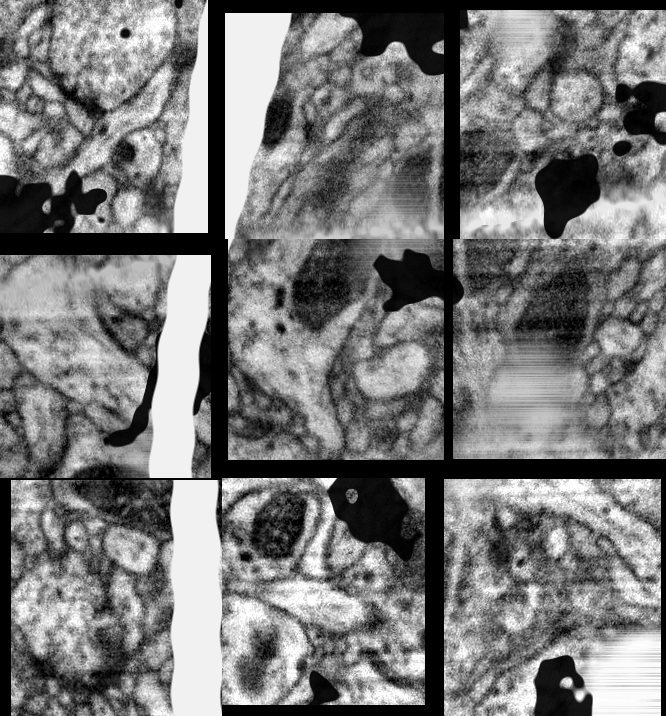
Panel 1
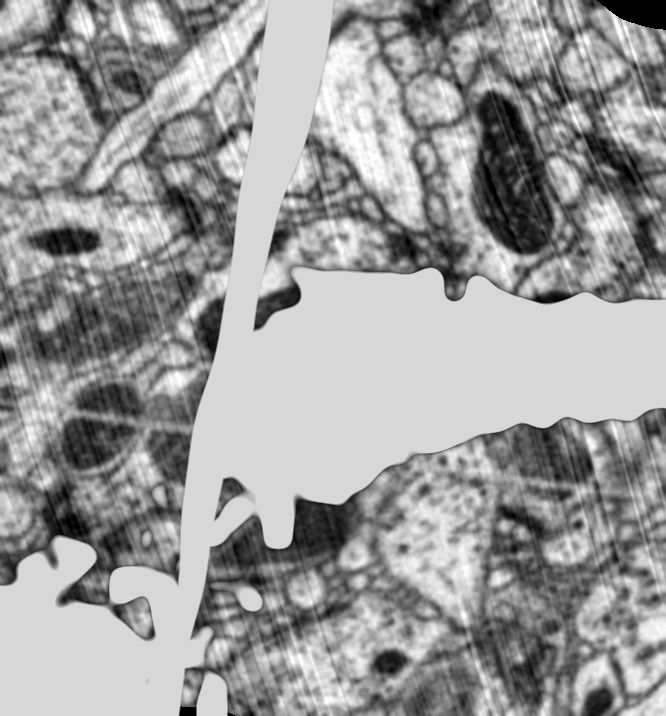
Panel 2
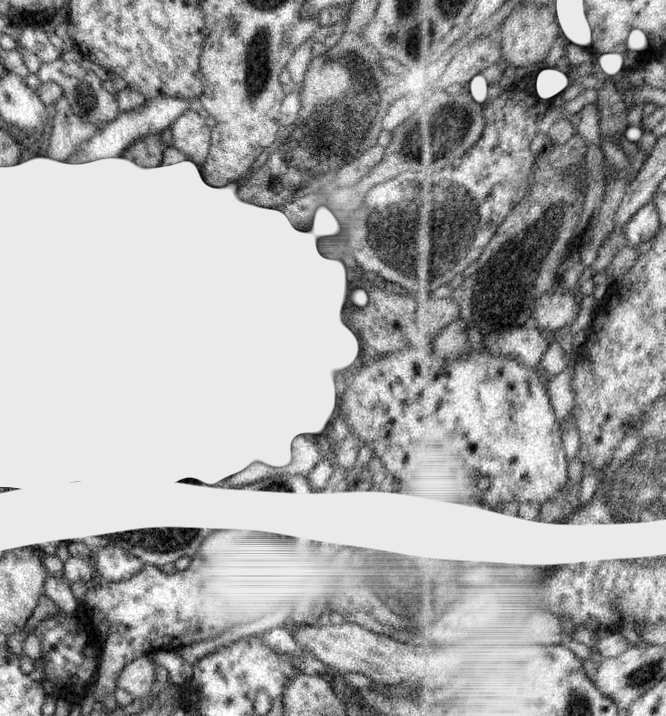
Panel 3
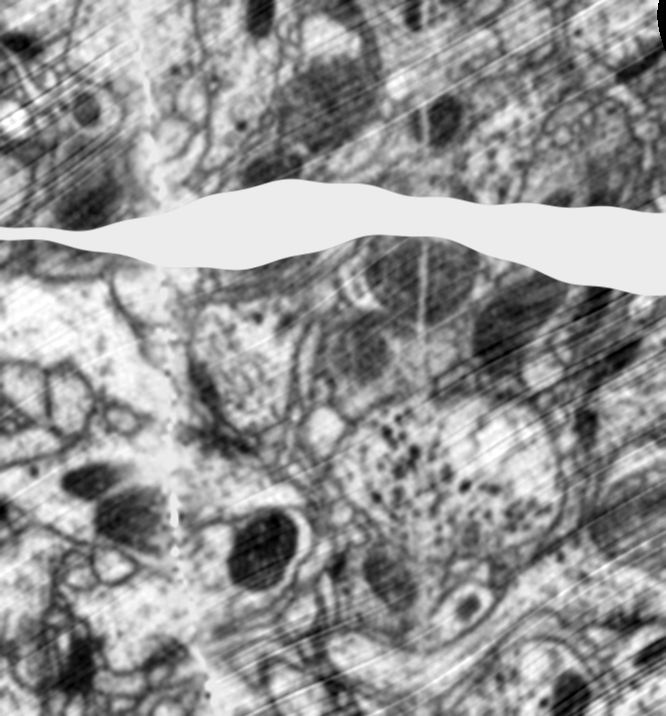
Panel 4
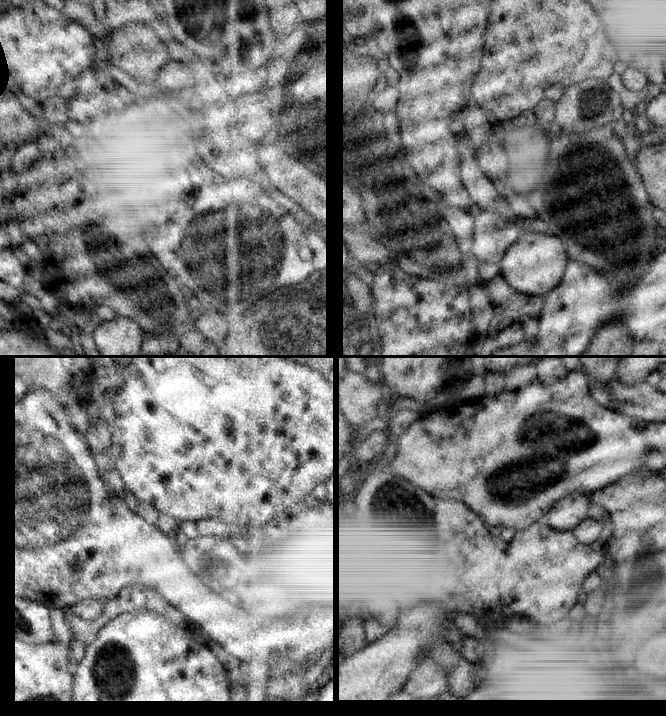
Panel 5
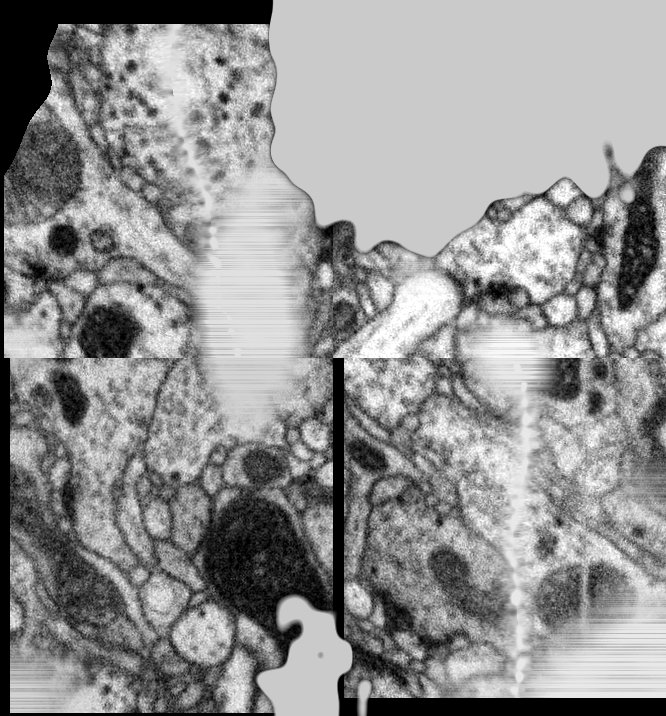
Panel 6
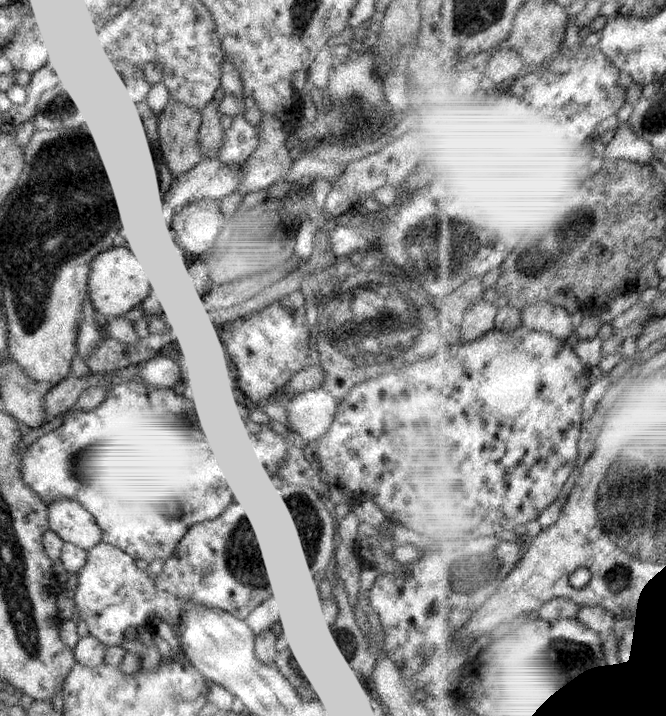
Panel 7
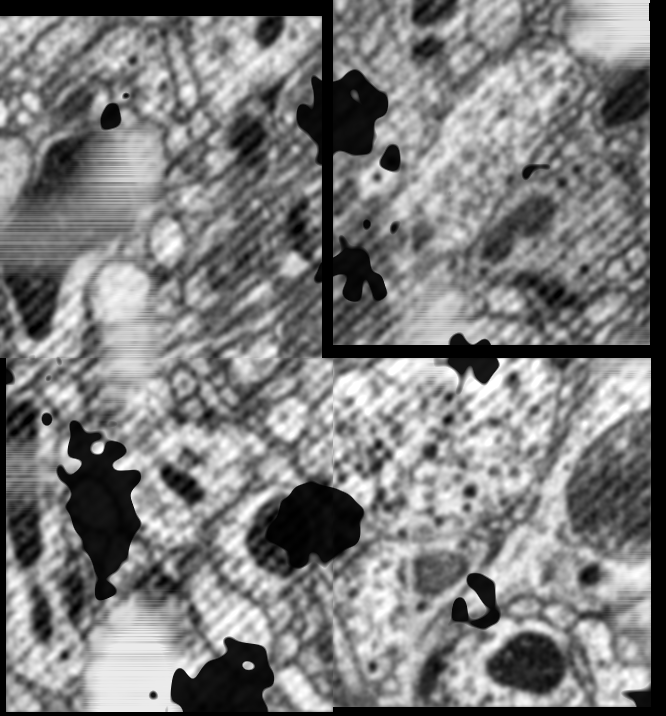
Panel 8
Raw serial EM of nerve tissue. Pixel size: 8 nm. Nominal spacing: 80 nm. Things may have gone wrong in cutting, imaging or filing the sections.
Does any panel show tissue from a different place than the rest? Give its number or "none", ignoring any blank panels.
none

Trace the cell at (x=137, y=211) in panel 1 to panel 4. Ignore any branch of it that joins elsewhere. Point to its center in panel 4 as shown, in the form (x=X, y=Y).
(x=173, y=136)

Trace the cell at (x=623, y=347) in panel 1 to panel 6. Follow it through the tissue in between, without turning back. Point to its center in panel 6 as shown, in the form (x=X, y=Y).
(x=479, y=660)

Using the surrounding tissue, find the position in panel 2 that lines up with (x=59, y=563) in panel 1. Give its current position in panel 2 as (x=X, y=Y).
(x=583, y=119)

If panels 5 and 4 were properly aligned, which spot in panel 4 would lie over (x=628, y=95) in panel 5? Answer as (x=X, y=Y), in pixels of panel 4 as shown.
(x=48, y=95)

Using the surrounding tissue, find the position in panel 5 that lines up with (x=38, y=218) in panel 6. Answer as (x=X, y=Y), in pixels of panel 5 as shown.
(x=51, y=546)

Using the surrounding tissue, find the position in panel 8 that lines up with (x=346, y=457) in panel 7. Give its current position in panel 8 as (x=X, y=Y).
(x=332, y=461)

